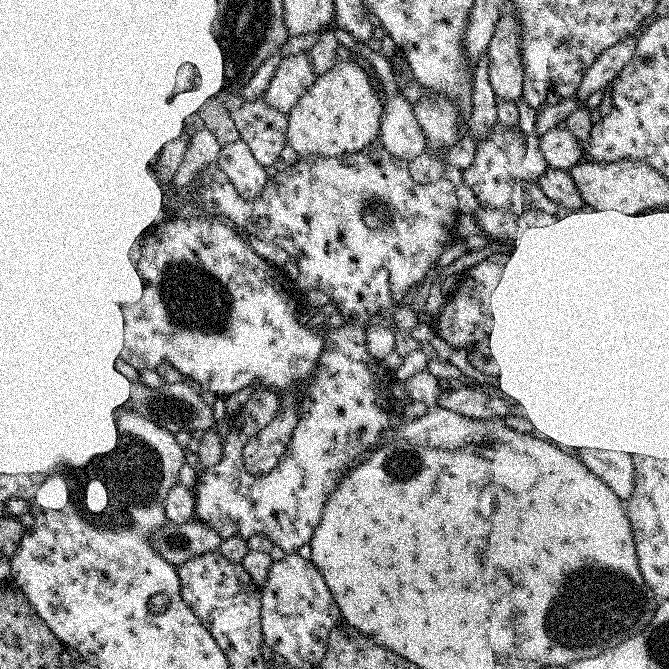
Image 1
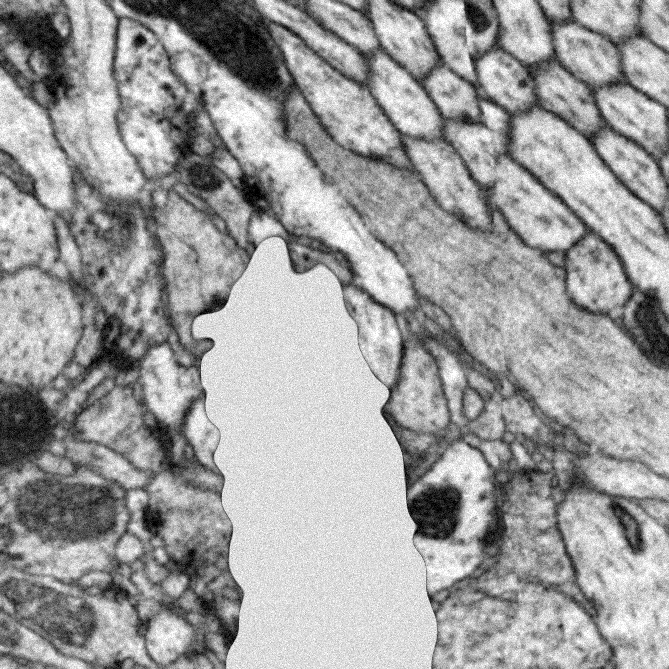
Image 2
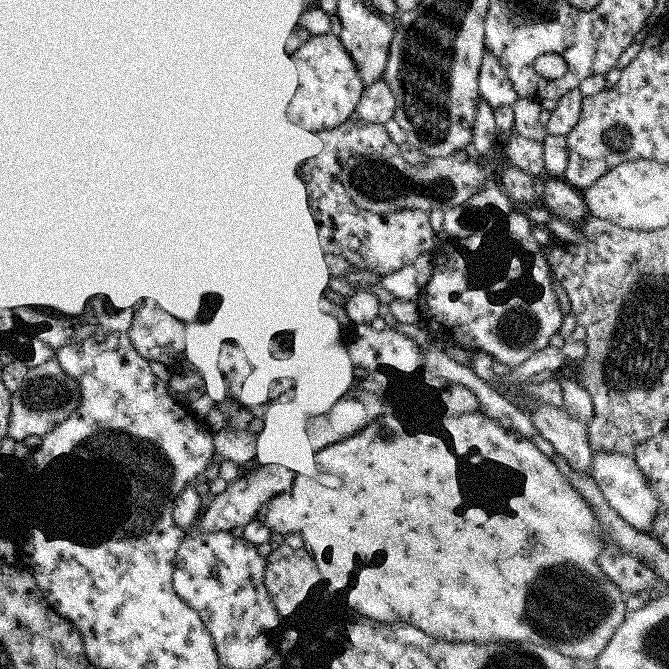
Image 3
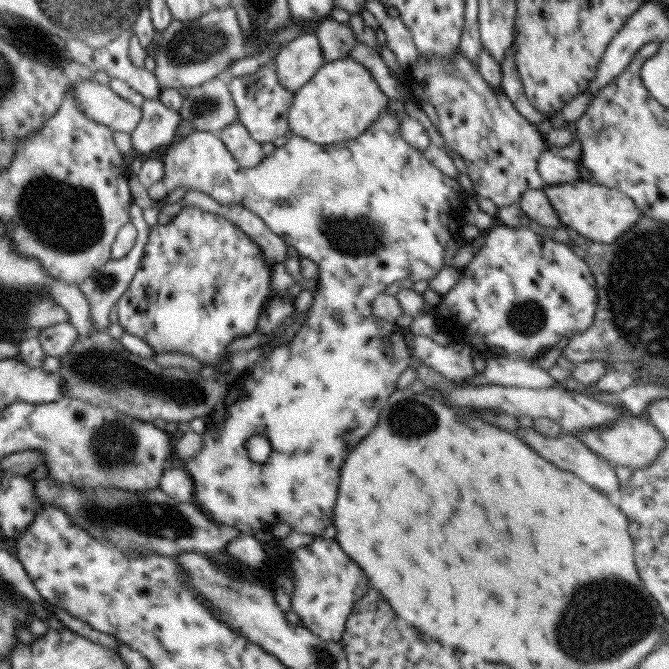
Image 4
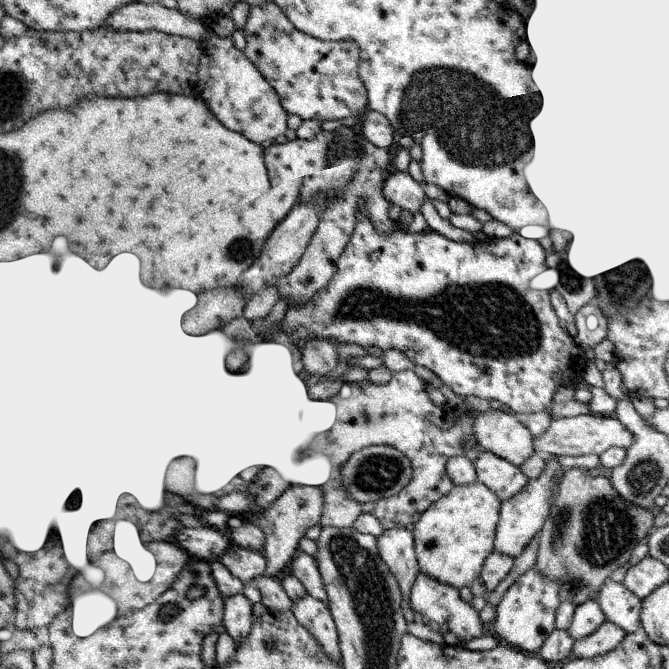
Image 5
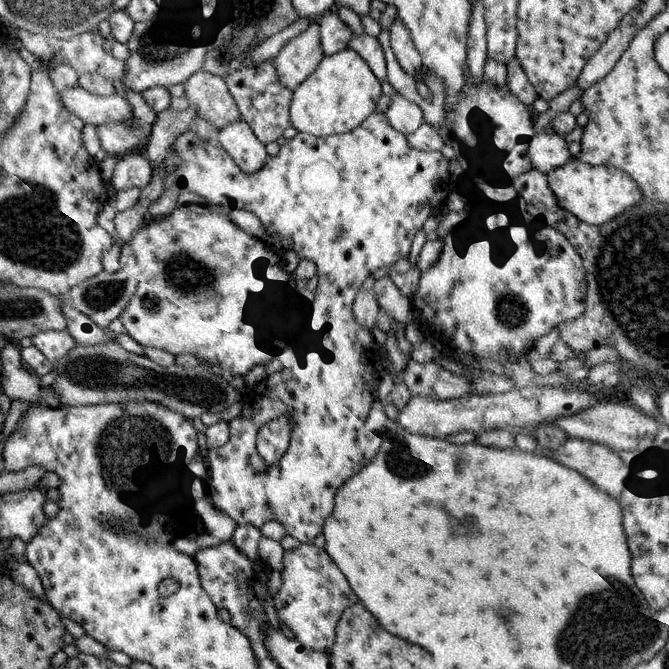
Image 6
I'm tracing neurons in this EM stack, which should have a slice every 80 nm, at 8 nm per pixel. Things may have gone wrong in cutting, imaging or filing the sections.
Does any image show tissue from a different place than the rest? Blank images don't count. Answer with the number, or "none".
2

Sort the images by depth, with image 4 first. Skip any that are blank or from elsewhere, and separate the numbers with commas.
4, 6, 1, 5, 3

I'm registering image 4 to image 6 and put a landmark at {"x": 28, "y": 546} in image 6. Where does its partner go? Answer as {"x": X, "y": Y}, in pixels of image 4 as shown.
{"x": 6, "y": 533}

